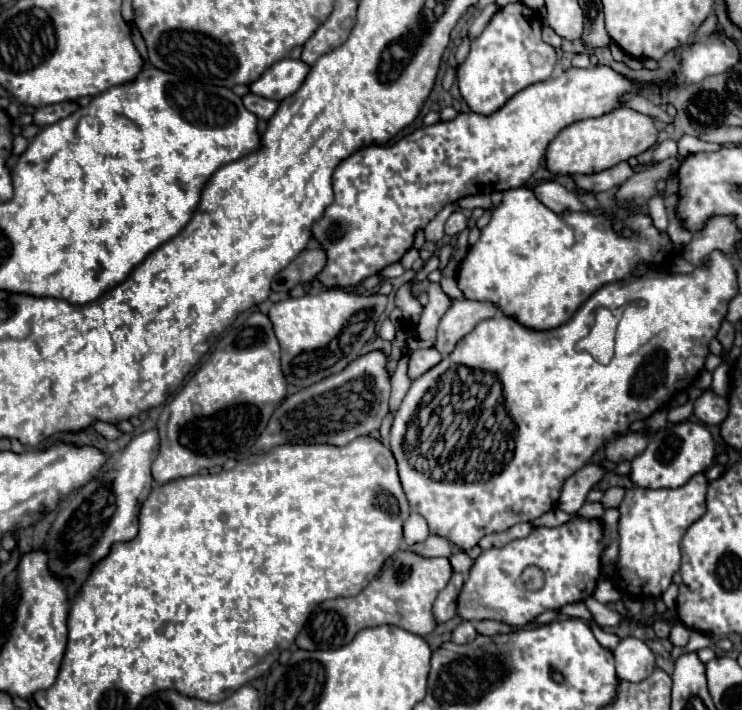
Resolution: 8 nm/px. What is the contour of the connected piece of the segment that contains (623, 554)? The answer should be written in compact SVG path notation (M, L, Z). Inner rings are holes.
M704 473L694 475L686 485L676 487L676 489L642 489L642 487L626 489L624 501L618 507L620 511L620 523L618 523L620 557L618 557L616 573L628 593L632 593L638 599L648 599L648 597L660 597L670 587L674 573L680 567L680 541L686 529L704 515L706 489L708 489L708 479Z

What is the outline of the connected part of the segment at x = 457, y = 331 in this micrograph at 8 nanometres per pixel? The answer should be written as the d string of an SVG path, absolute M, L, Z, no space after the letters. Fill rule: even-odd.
M452 301L448 313L440 319L438 335L434 349L442 355L450 355L456 343L470 333L480 321L490 319L498 313L498 309L492 303L480 303L480 301Z

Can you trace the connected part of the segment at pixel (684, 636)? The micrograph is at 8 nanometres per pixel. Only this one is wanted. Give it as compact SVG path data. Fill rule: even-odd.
M676 621L672 625L672 631L670 631L670 643L672 645L686 645L688 643L688 635L690 635L690 629L686 625L682 625L680 621Z

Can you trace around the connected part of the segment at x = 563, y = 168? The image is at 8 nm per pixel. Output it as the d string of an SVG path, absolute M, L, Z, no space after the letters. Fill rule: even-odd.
M618 107L610 113L604 113L596 119L584 119L568 125L558 133L558 137L546 149L546 167L554 175L590 175L610 169L630 157L636 157L656 145L658 129L654 119L632 111L628 107Z

